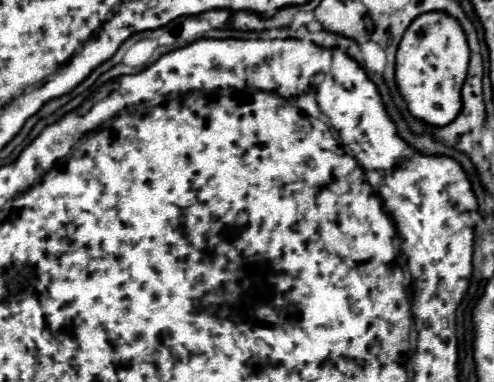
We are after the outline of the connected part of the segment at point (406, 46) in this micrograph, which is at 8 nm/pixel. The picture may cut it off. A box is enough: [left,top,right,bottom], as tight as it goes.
[395,12,469,126]

